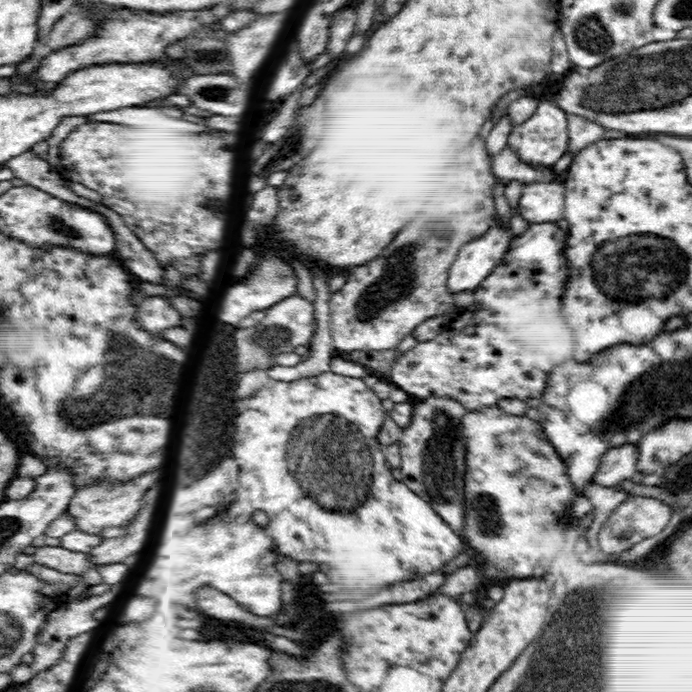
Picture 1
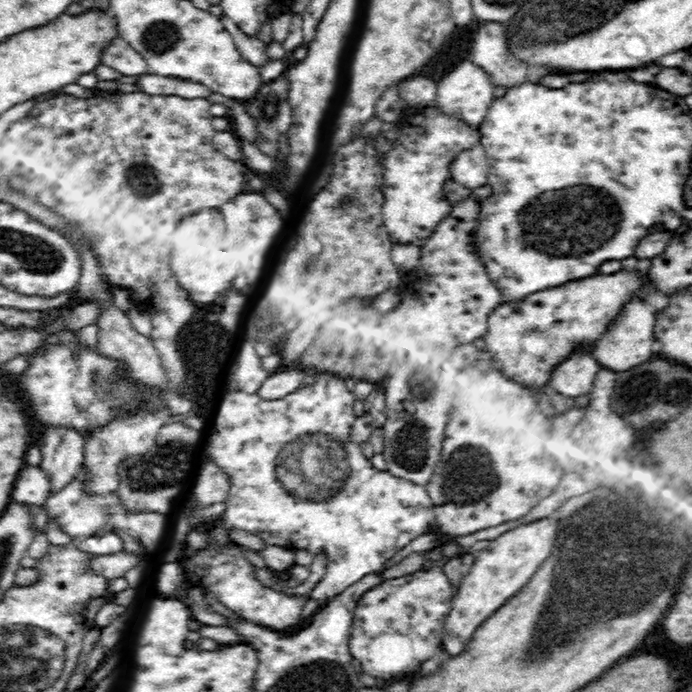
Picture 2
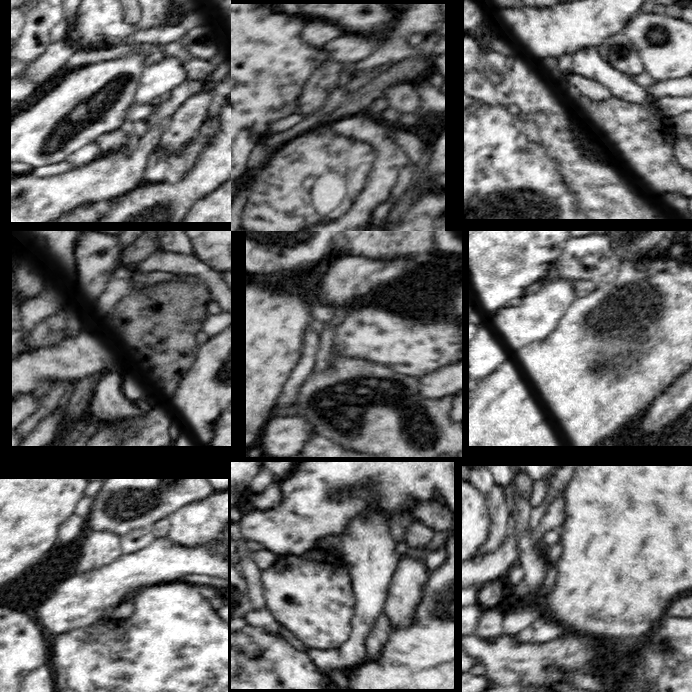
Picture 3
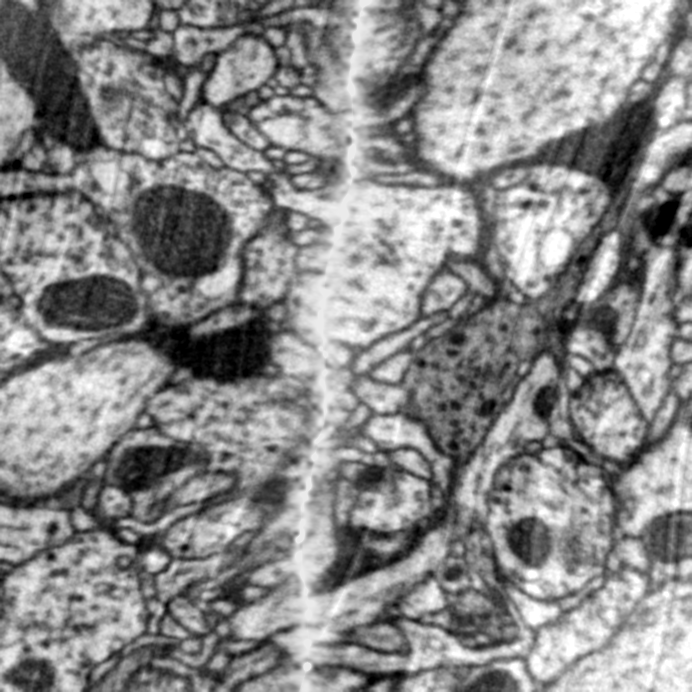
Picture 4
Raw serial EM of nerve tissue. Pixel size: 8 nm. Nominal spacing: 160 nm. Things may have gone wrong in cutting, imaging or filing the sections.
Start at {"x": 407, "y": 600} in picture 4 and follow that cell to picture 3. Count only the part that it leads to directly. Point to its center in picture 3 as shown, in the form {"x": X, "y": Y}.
{"x": 158, "y": 79}

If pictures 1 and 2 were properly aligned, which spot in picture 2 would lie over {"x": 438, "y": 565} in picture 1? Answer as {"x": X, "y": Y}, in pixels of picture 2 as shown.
{"x": 424, "y": 532}

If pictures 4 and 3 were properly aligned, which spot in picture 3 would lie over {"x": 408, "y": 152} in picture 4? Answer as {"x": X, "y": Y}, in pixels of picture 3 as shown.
{"x": 567, "y": 589}

